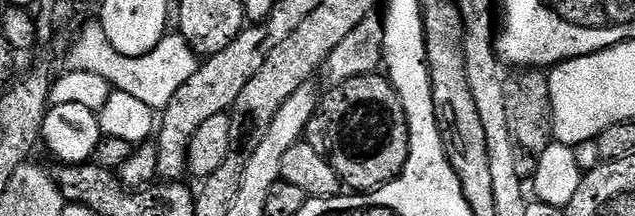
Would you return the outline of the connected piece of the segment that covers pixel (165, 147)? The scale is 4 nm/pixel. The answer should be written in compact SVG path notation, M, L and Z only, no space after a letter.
M244 28L238 37L232 39L229 47L225 47L220 53L210 54L198 66L196 73L190 76L189 81L169 100L167 108L162 110L161 124L157 129L159 147L157 167L159 177L164 182L179 183L184 180L188 172L189 143L197 127L201 127L205 119L213 119L213 115L227 113L230 110L237 95L241 95L241 91L245 88L245 83L249 83L249 79L253 79L253 75L261 71L261 66L267 58L267 45L271 45L271 37L263 41L263 33L251 33L248 28Z

